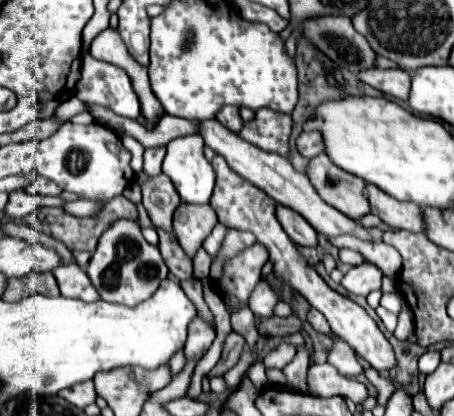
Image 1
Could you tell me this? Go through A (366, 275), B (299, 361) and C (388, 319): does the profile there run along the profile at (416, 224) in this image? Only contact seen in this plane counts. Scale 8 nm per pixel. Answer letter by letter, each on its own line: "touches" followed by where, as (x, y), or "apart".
A: apart
B: apart
C: apart

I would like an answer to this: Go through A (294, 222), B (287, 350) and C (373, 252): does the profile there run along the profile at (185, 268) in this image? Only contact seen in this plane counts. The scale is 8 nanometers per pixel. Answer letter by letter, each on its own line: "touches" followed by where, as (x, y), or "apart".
A: apart
B: apart
C: apart

